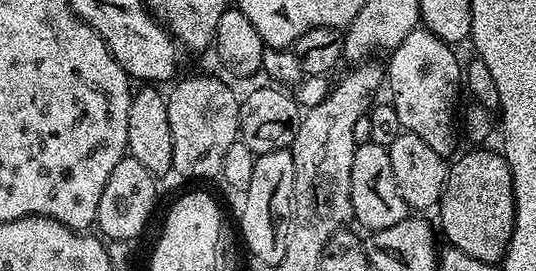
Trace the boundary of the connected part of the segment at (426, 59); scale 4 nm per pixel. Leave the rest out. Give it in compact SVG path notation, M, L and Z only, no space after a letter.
M420 26L412 30L409 38L405 38L405 42L401 42L401 46L397 46L389 53L388 60L391 61L386 61L385 64L385 84L388 89L391 87L389 100L395 107L402 131L417 134L417 138L421 138L421 142L427 143L432 150L437 150L437 154L441 154L444 158L456 155L457 112L455 116L455 103L459 100L459 92L461 96L461 60L459 64L455 52L456 49L452 45L446 44L444 40L437 38L426 28Z

